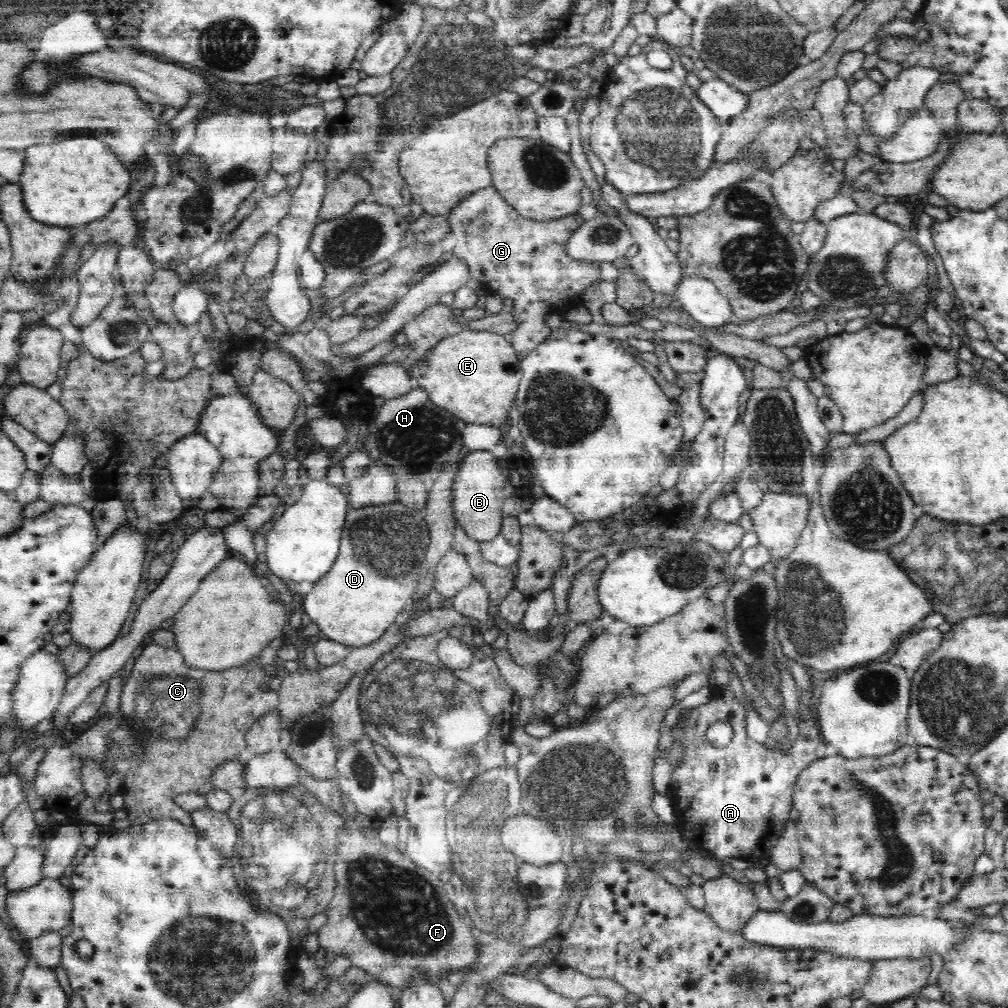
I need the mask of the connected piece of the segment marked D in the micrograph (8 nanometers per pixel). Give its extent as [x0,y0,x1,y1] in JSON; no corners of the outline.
[302,502,430,649]

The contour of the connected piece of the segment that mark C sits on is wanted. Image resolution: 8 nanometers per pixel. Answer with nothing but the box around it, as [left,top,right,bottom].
[119,642,279,826]

